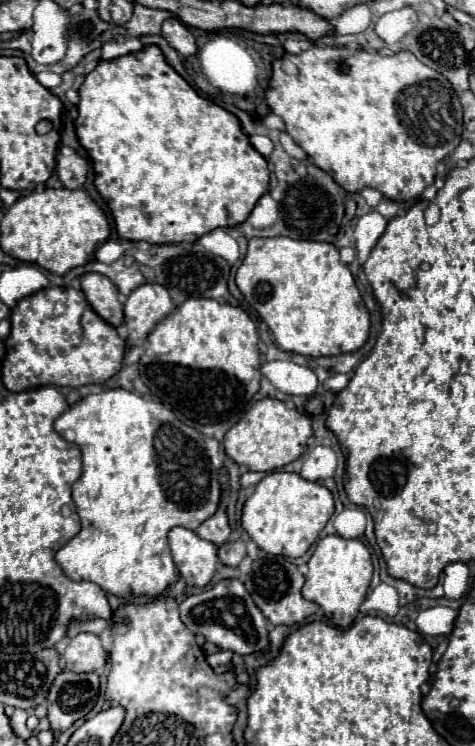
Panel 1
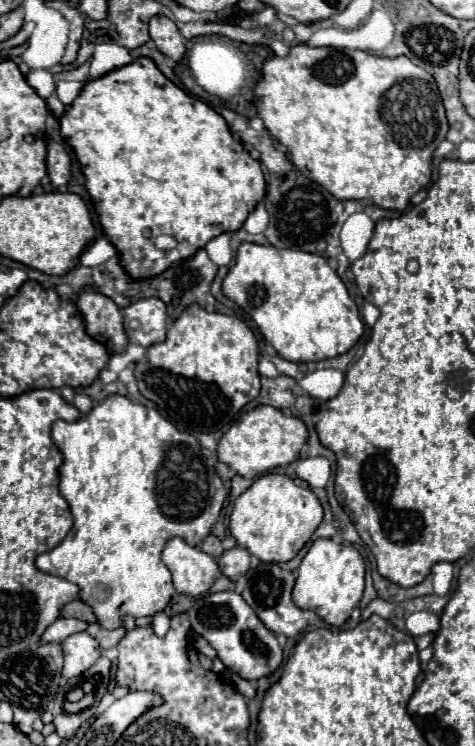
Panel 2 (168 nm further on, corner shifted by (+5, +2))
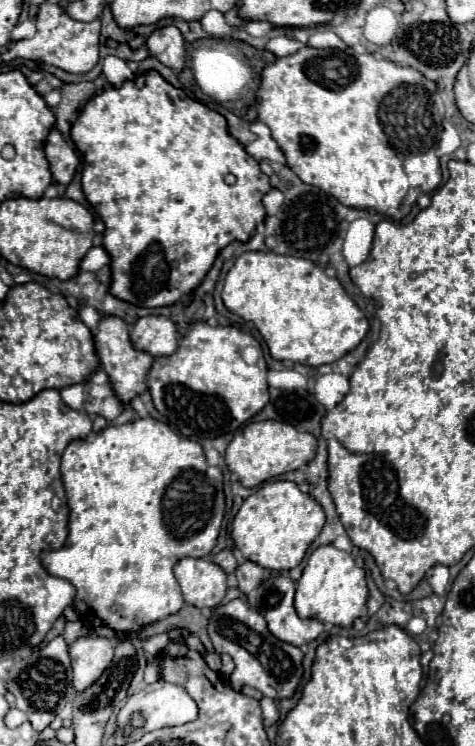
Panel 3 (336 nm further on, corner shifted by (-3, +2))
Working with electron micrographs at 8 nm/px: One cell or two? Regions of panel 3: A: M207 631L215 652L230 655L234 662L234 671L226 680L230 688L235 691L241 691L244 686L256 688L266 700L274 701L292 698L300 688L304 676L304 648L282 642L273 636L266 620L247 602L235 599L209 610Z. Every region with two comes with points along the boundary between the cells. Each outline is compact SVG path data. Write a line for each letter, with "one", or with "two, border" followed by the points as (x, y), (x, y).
A: one

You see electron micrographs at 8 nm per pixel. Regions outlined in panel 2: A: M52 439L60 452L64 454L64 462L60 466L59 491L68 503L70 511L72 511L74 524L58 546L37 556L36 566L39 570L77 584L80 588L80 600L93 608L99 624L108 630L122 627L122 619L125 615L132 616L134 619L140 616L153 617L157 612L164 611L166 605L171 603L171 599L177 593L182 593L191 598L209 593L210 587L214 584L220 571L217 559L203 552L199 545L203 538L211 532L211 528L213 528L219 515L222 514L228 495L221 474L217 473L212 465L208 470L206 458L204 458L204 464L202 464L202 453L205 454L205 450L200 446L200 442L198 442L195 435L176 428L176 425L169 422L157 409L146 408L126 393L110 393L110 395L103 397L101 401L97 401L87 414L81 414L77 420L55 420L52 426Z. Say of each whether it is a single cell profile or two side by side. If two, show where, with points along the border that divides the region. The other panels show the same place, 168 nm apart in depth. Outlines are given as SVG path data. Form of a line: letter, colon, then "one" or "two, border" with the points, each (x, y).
A: two, border (198, 545), (181, 536), (173, 536), (161, 550), (161, 559), (177, 592)

